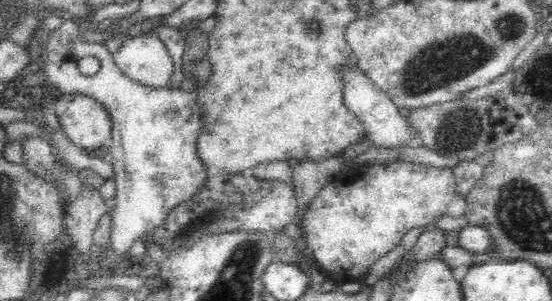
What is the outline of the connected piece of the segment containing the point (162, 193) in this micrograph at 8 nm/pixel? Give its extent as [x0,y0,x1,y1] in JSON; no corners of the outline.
[30,20,207,273]

